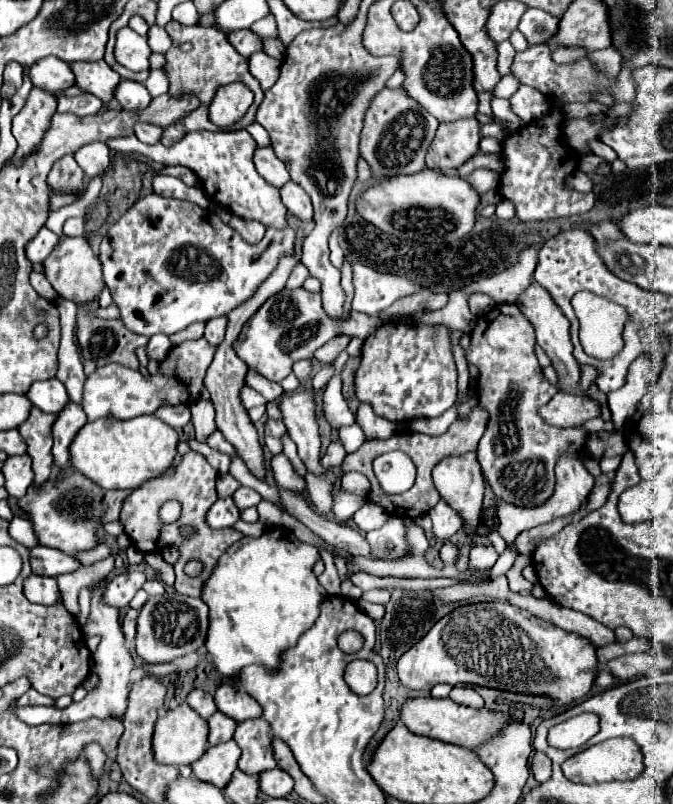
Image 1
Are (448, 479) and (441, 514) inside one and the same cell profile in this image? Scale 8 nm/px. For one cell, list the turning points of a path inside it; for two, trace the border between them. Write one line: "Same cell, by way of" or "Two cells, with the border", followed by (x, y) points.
Two cells, with the border (440, 497), (443, 497), (449, 503), (449, 506), (451, 508), (454, 508), (463, 517), (463, 528)

